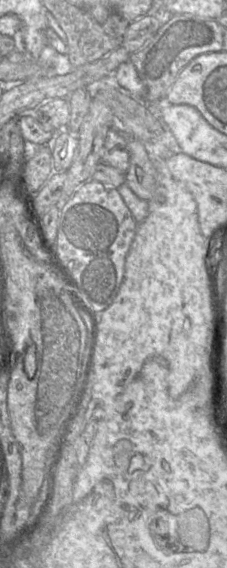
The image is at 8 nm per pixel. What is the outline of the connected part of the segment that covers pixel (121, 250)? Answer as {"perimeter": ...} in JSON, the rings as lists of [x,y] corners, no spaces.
{"perimeter":[[[89,180],[84,183],[76,190],[71,198],[69,198],[66,202],[62,202],[59,206],[58,234],[54,247],[60,260],[68,270],[68,275],[66,277],[69,278],[71,284],[74,286],[73,296],[75,297],[75,300],[80,300],[80,302],[84,303],[93,312],[102,312],[105,310],[114,301],[116,295],[118,294],[124,278],[126,257],[135,238],[137,226],[138,223],[133,218],[130,210],[126,206],[117,189],[110,188],[95,180]]]}

